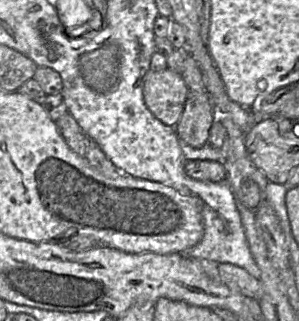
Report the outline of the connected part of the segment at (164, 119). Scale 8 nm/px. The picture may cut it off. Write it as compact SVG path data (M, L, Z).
M168 68L148 71L143 100L148 110L165 125L175 127L184 110L189 88L182 76Z

